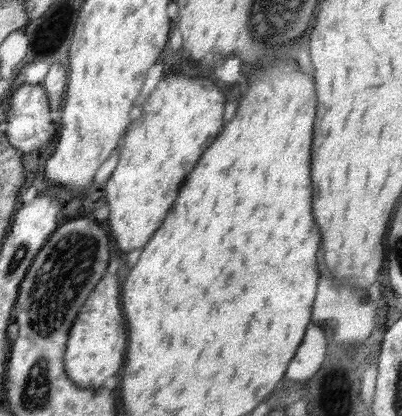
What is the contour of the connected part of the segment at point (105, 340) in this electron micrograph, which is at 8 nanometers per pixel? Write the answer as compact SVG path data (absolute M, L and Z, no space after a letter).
M113 264L104 273L99 287L89 295L87 303L81 307L77 321L71 327L67 351L64 353L64 366L67 377L79 387L101 388L103 383L122 369L123 355L128 341L128 325L119 309L119 280Z

